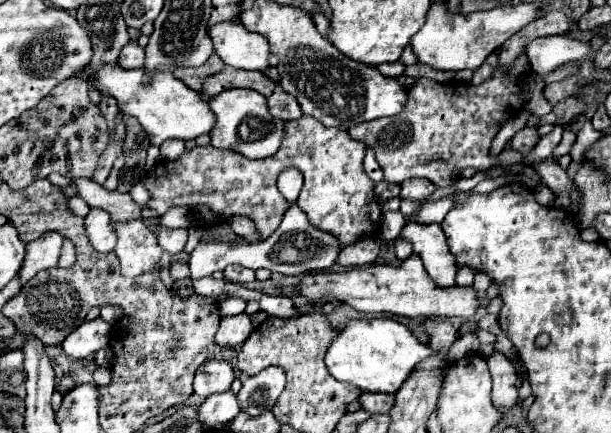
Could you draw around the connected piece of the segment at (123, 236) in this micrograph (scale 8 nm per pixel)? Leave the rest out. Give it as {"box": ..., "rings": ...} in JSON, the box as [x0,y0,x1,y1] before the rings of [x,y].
{"box":[112,219,162,277],"rings":[[[130,219],[126,223],[112,225],[118,239],[114,253],[120,259],[122,275],[136,277],[152,269],[160,261],[162,249],[158,247],[156,235],[140,219]]]}

